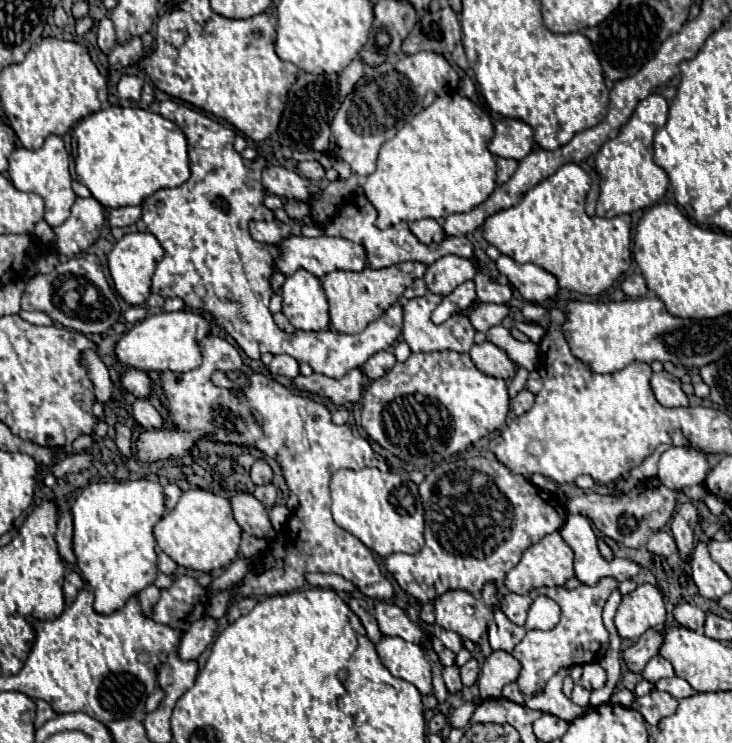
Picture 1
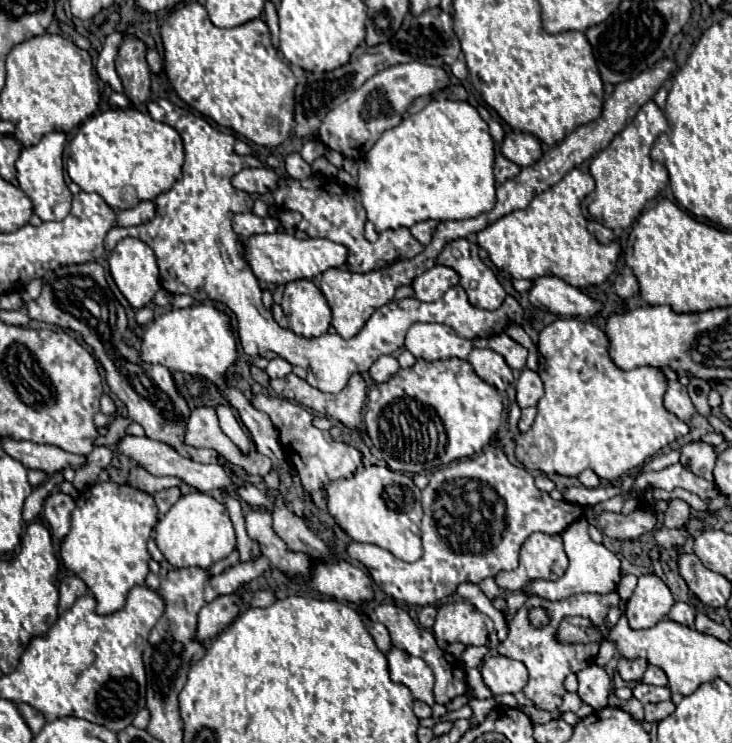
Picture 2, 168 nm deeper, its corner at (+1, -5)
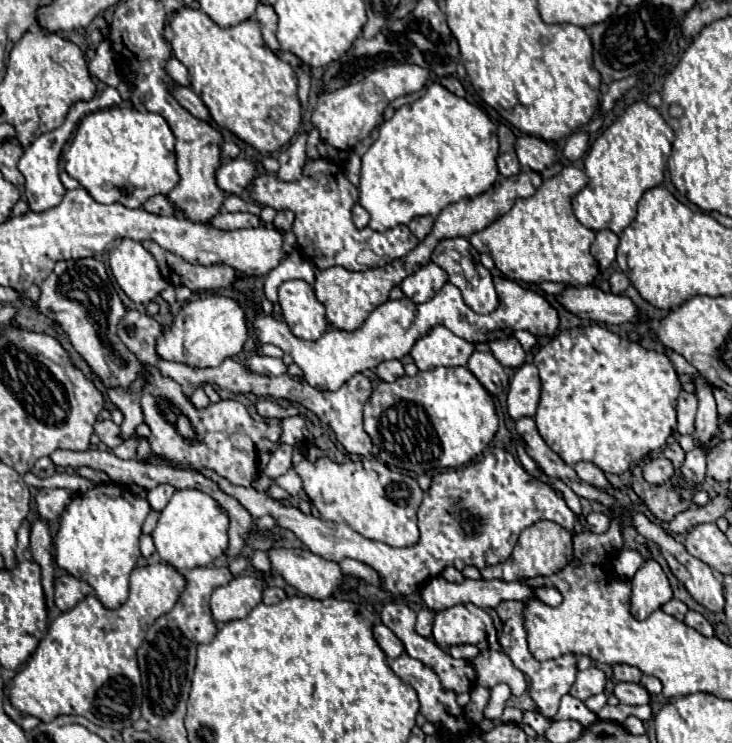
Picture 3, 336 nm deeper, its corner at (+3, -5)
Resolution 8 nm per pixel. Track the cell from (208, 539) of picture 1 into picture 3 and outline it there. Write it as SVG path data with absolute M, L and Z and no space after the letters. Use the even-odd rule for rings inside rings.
M177 490L165 510L159 514L157 526L153 530L153 542L161 560L177 570L189 570L197 566L209 566L227 550L227 512L203 492L197 490Z

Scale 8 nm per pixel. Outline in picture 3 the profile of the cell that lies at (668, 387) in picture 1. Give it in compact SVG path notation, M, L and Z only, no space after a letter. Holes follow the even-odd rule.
M685 390L679 392L677 396L677 430L681 434L691 434L693 432L693 422L697 414L697 396L689 394Z

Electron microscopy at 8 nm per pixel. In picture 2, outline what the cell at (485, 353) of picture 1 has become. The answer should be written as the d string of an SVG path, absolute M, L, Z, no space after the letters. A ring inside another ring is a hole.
M473 348L467 362L473 366L473 370L481 380L495 386L499 392L503 392L515 380L513 370L507 366L503 356L499 356L491 348L485 348L485 350Z

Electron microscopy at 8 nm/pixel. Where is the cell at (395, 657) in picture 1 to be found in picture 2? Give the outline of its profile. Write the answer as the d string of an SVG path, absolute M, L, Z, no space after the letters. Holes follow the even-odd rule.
M393 648L387 654L387 662L389 662L389 672L393 682L405 684L417 700L427 702L429 706L435 704L435 698L433 698L435 676L421 658L415 658L405 650Z

